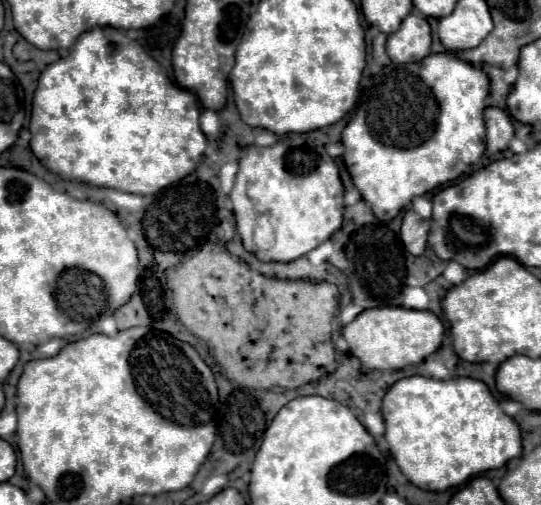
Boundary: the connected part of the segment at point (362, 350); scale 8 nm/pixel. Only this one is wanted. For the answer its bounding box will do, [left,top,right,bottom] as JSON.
[342,306,444,370]

